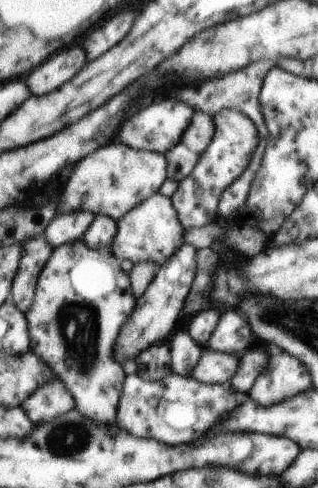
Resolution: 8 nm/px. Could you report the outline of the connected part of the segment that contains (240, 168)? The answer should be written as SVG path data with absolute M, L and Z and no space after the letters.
M225 109L214 117L215 136L207 151L201 155L199 163L188 179L181 181L172 195L173 206L179 213L184 229L201 228L212 225L219 219L221 197L252 164L253 155L260 148L260 131L245 113Z

